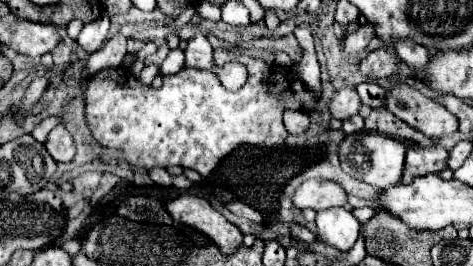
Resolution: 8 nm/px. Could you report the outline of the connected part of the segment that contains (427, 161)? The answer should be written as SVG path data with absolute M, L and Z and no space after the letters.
M429 146L429 148L409 148L405 158L405 172L403 184L409 184L417 176L437 174L447 168L449 152L443 146Z

